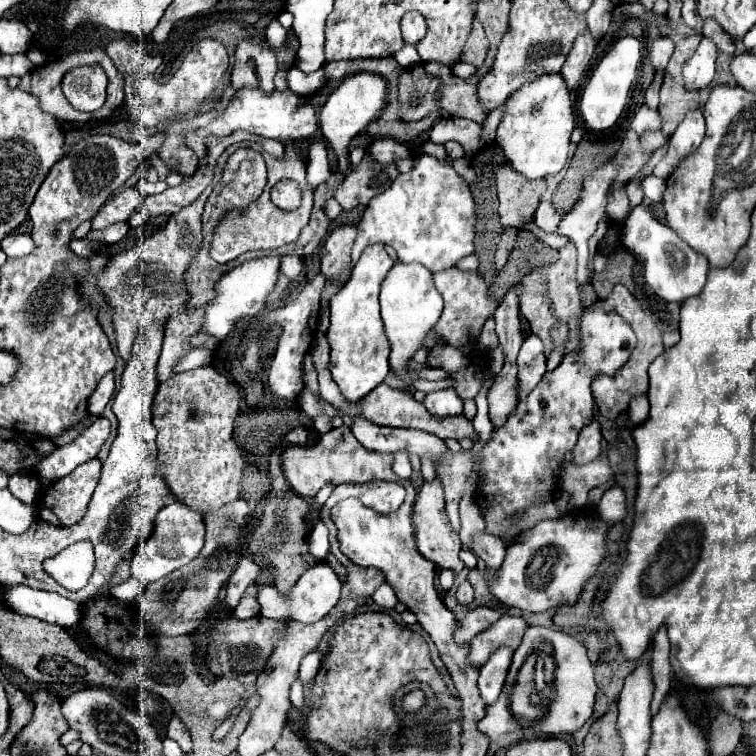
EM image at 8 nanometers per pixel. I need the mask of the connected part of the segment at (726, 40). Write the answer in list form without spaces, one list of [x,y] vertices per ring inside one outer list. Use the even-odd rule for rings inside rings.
[[[704,21],[702,33],[704,33],[704,37],[708,37],[716,43],[720,53],[726,53],[726,55],[734,53],[734,49],[736,49],[734,41],[730,41],[730,35],[720,25],[716,25],[716,21]]]

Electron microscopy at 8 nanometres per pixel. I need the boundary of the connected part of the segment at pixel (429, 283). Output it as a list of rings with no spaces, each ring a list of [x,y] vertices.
[[[396,263],[382,281],[380,305],[386,335],[390,339],[390,367],[396,375],[406,375],[406,363],[420,349],[424,335],[436,325],[442,313],[442,297],[434,287],[432,273],[420,263]]]

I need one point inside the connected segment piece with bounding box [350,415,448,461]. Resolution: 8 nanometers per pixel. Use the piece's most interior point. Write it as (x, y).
(380, 438)

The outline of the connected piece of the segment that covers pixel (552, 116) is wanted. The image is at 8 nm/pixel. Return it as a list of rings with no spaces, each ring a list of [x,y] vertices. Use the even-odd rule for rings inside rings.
[[[558,73],[522,85],[504,101],[504,113],[498,123],[494,143],[514,171],[528,179],[544,179],[562,171],[566,165],[570,135],[574,127],[576,119],[572,111],[572,99],[566,83],[562,81],[562,75]]]

